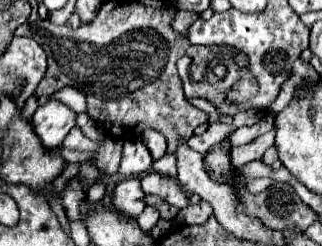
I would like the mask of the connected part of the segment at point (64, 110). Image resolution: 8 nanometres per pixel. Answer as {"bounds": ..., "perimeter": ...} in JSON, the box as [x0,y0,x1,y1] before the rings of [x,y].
{"bounds":[30,100,76,148],"perimeter":[[[48,100],[44,106],[38,106],[30,122],[40,142],[46,148],[56,148],[62,146],[62,140],[74,128],[74,118],[76,112],[72,112],[68,106],[64,106],[58,100]]]}

